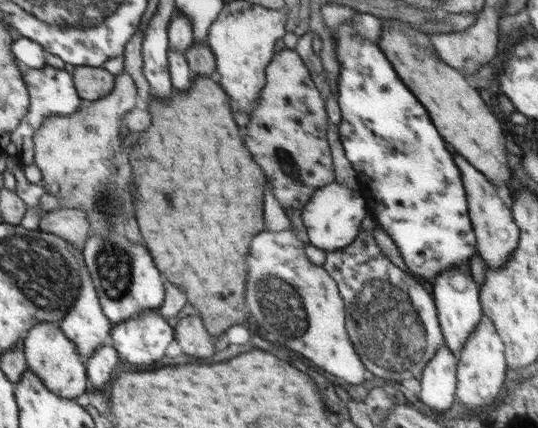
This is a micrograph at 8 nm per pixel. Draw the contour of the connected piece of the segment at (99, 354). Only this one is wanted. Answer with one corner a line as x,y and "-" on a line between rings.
112,343
98,348
88,359
88,375
93,389
103,390
111,382
115,368
119,364
119,355

